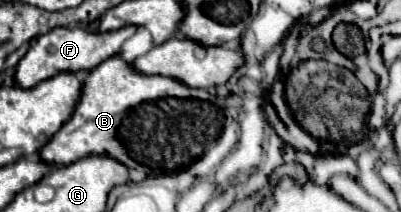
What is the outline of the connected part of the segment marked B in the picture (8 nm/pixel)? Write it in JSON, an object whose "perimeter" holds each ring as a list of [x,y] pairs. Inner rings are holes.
{"perimeter":[[[111,57],[85,77],[83,95],[73,117],[41,149],[41,159],[53,165],[69,165],[89,153],[99,153],[111,155],[119,163],[125,163],[129,169],[135,169],[149,177],[157,177],[165,173],[185,171],[193,163],[197,163],[205,155],[205,151],[219,139],[223,125],[223,105],[217,101],[213,93],[205,89],[191,89],[185,83],[171,77],[143,75],[135,71],[131,63],[127,63],[125,59]]]}

